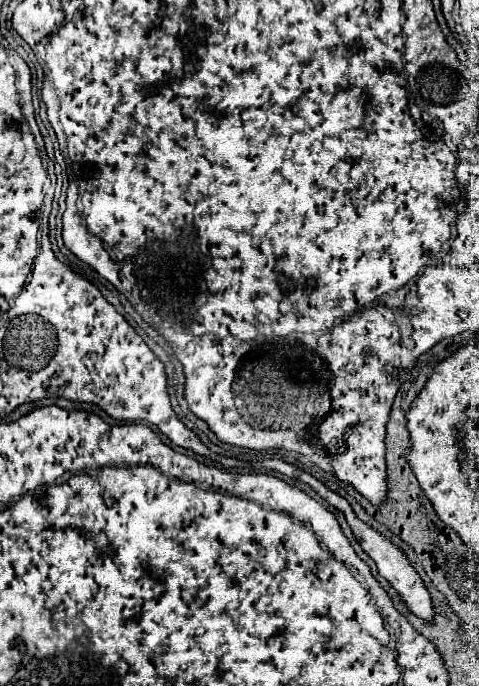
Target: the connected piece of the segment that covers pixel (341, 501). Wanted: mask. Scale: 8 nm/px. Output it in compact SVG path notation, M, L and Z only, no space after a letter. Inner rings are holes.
M337 494L337 510L341 510L341 512L345 514L347 522L353 526L353 536L355 536L355 540L357 540L357 542L361 544L361 548L369 554L369 558L377 564L379 574L381 574L383 578L387 578L387 582L399 592L401 602L407 606L407 610L409 610L411 614L415 614L417 618L425 620L427 624L433 624L433 622L435 622L435 610L433 610L433 604L431 604L431 596L429 596L429 592L427 592L423 580L421 580L419 574L415 572L415 568L413 568L413 566L409 564L409 560L405 558L405 554L403 554L397 546L393 546L387 538L383 538L381 534L377 534L371 526L367 526L365 522L361 522L361 520L355 516L355 512L351 510L349 502L347 502L345 498L341 498L339 494Z

